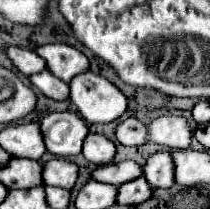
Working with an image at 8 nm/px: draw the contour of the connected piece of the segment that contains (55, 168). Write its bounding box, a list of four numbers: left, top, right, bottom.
[44,159,78,189]

